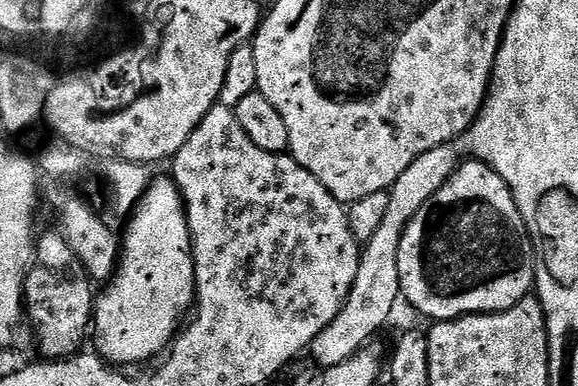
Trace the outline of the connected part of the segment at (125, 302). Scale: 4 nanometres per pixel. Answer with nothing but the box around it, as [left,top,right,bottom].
[92,176,196,367]

